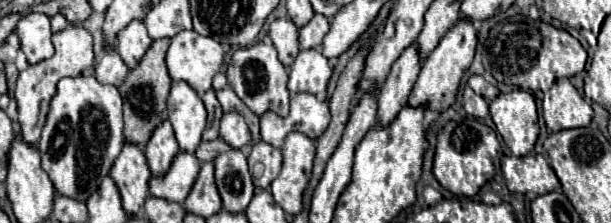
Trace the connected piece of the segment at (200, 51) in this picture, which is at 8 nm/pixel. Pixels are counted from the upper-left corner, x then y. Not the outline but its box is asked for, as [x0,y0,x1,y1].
[166,30,222,96]

